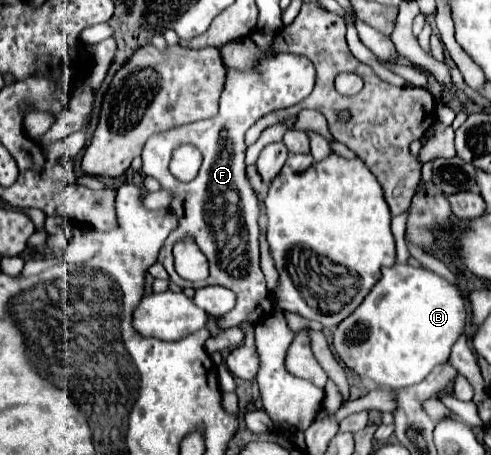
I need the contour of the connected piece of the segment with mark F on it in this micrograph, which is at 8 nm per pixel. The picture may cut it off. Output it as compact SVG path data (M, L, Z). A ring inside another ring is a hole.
M292 54L260 58L254 68L228 70L226 84L220 96L220 110L216 118L192 122L192 124L156 134L146 142L142 150L142 162L144 162L142 172L156 178L162 190L174 194L170 210L178 218L178 226L166 238L157 260L162 262L168 272L170 282L178 284L180 288L186 288L190 286L190 282L182 280L174 271L172 246L176 240L180 240L186 234L198 240L200 250L204 252L210 264L210 276L200 284L202 286L218 284L218 286L230 288L236 294L234 310L230 310L228 314L216 320L220 330L238 326L242 322L258 324L272 310L272 296L270 296L270 290L266 288L266 280L260 270L260 250L258 250L260 204L246 176L244 134L264 114L272 110L296 106L298 102L308 98L310 92L314 90L314 78L316 78L314 64L306 56L292 56ZM186 142L194 144L204 158L200 172L192 182L180 182L168 170L174 148Z

